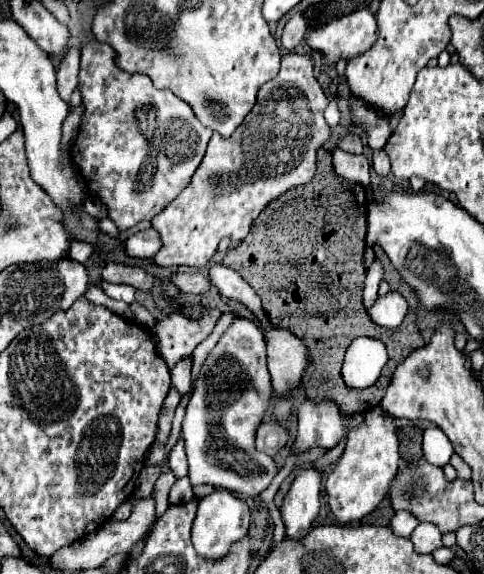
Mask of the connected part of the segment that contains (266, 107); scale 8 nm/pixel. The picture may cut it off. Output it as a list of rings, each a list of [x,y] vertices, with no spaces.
[[[285,53],[277,77],[259,89],[253,111],[237,131],[229,139],[213,133],[191,185],[151,219],[151,227],[159,231],[163,243],[153,263],[159,267],[205,267],[223,237],[243,241],[267,203],[291,187],[309,183],[315,175],[315,153],[331,139],[331,129],[323,119],[327,103],[313,75],[311,57]]]

